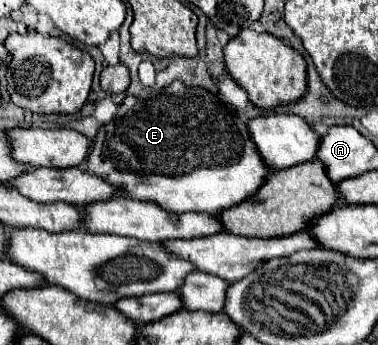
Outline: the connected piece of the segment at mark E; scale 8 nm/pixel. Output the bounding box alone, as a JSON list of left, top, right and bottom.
[84,81,268,215]

